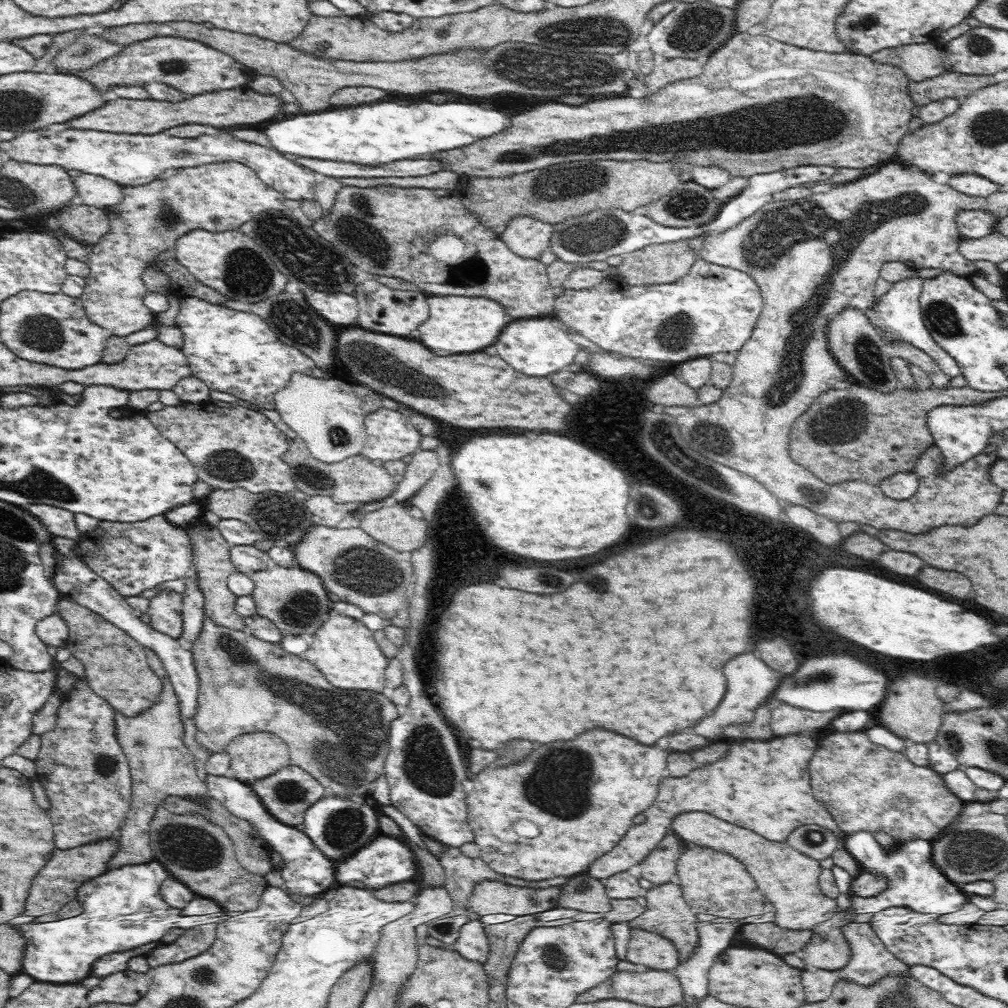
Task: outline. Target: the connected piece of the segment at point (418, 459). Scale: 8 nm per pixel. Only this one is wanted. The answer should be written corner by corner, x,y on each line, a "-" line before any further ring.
418,448
407,464
404,476
396,478
397,486
390,497
390,502
402,502
412,498
417,490
434,476
438,466
436,451

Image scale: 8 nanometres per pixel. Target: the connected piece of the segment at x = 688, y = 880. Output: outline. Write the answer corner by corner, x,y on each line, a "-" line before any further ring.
698,845
685,847
677,862
677,874
684,900
697,913
735,921
775,912
775,908
761,894
756,881
744,864
724,851
714,851

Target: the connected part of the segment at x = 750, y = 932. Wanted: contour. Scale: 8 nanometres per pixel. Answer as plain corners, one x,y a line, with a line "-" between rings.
775,922
744,923
738,930
750,944
779,956
797,953
803,949
813,933
812,929
788,930
779,927

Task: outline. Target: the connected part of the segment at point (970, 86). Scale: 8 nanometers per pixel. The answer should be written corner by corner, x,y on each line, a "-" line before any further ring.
946,71
931,79
910,82
908,95
912,97
915,105
921,107
944,98
963,99
994,83
994,75
964,75

